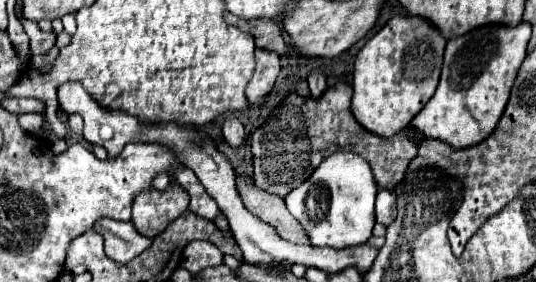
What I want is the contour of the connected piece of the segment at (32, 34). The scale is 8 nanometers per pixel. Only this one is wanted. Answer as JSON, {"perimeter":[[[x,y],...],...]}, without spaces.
{"perimeter":[[[25,22],[25,32],[31,40],[31,54],[45,54],[55,46],[55,32],[41,32],[35,22]]]}

